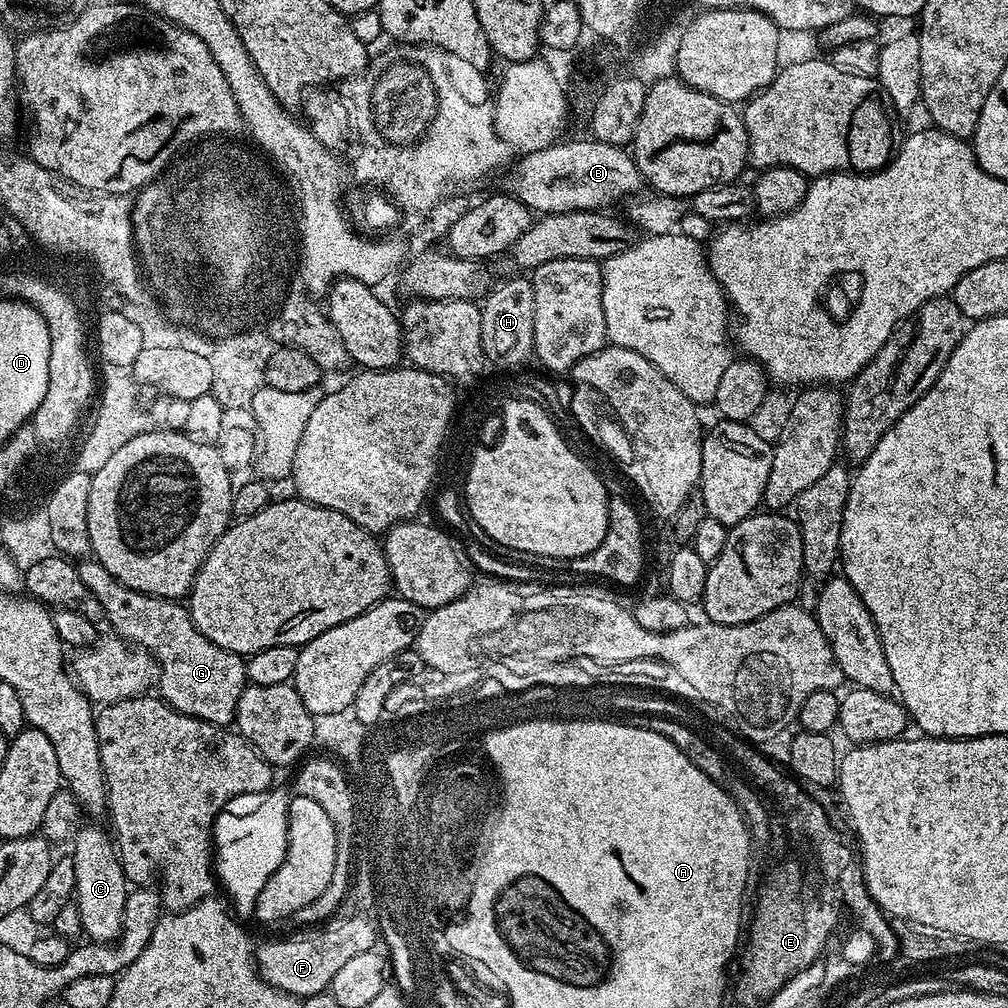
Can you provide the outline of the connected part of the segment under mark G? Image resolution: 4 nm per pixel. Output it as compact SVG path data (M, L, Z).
M84 558L76 564L78 578L82 578L85 586L90 586L94 598L102 602L104 620L111 631L120 639L145 648L156 660L158 669L158 695L160 699L187 716L205 720L217 726L228 726L236 719L238 698L242 698L242 690L246 687L246 660L236 652L222 650L222 646L214 646L198 626L194 626L192 616L180 600L167 600L161 596L151 596L145 592L134 590L114 578L106 566L102 566L95 558Z

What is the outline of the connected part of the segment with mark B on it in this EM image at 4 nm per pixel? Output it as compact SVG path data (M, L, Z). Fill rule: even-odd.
M591 138L567 140L551 144L546 150L523 153L511 169L511 172L513 171L511 195L524 203L533 213L576 212L579 208L587 212L608 210L611 209L611 204L616 204L619 200L627 201L641 191L639 188L640 184L642 185L642 177L638 166L623 147L604 144L601 140Z

